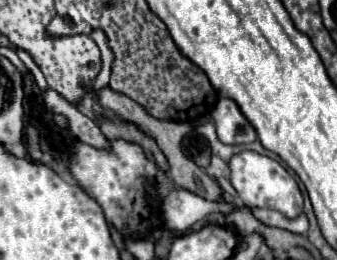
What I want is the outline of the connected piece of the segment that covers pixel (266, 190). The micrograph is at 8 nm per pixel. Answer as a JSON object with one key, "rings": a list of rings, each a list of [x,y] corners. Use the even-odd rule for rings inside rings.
{"rings":[[[245,150],[229,160],[229,182],[237,190],[239,200],[249,208],[269,208],[293,220],[303,212],[303,196],[295,178],[273,158]]]}

